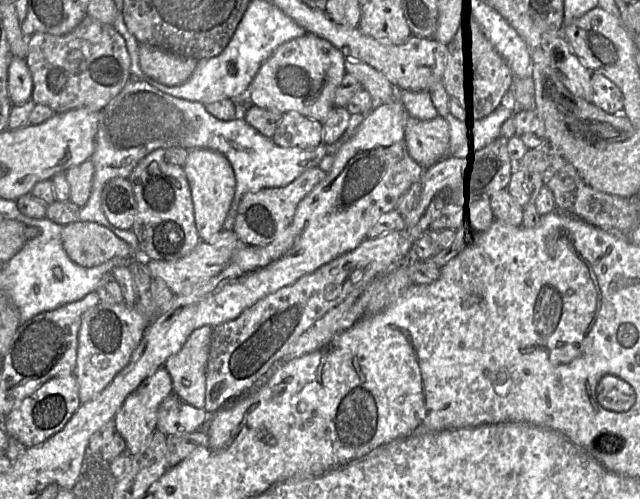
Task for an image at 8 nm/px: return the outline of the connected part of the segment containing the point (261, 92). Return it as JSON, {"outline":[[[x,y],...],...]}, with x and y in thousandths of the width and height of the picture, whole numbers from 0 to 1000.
{"outline":[[[477,68],[431,96],[405,136],[381,198],[414,220],[441,228],[463,224],[505,248],[520,216],[523,180],[542,148],[541,122],[511,80]]]}

